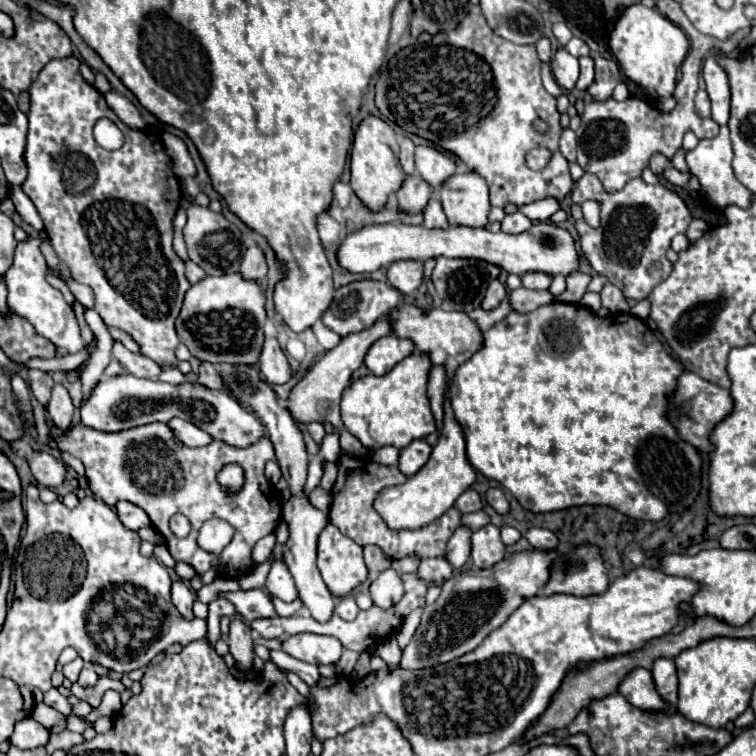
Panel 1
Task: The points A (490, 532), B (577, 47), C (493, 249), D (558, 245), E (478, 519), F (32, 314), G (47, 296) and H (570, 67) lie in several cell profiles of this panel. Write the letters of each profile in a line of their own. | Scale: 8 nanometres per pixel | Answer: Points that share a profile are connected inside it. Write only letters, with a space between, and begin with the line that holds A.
A
B
C D
E
F G
H

